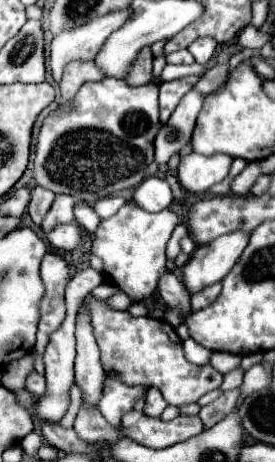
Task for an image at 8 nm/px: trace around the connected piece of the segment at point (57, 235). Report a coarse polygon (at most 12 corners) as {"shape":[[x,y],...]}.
{"shape":[[76,221],[58,225],[46,237],[52,247],[72,251],[82,241]]}

